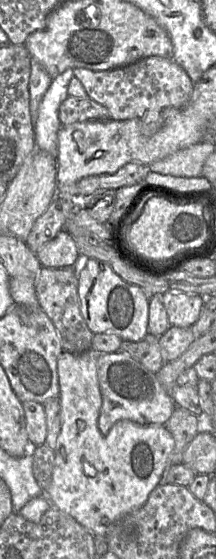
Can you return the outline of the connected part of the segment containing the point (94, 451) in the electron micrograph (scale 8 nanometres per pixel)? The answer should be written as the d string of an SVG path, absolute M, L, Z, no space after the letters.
M89 349L89 350L87 350L85 352L82 352L82 353L70 353L70 352L62 351L60 356L58 357L58 360L57 360L57 373L58 373L58 382L59 382L59 395L58 395L58 397L59 397L60 406L61 406L61 429L60 429L60 433L59 433L58 439L57 439L57 446L54 449L55 460L54 460L54 467L53 467L53 471L52 471L51 483L50 483L48 489L44 492L44 494L46 495L46 497L48 498L50 503L52 504L52 506L54 506L58 510L60 510L60 511L68 514L69 516L71 516L81 526L83 526L85 529L87 529L91 534L93 534L94 536L105 536L106 532L107 532L107 529L110 525L114 524L115 522L117 522L119 519L121 519L125 515L127 515L131 512L134 512L134 511L138 510L141 506L143 506L143 504L147 501L148 496L151 493L151 491L159 483L161 483L163 481L163 473L168 468L168 466L170 465L170 456L171 456L171 454L174 450L175 441L174 441L174 438L171 435L171 433L166 429L165 425L159 425L159 424L141 425L141 424L135 423L135 422L133 422L131 420L127 420L127 419L122 419L122 420L118 420L117 422L115 422L113 424L113 426L110 428L110 430L107 432L107 434L102 434L99 431L99 429L98 429L98 417L99 417L100 409L101 409L101 405L102 405L102 397L101 397L101 393L100 393L98 374L97 374L97 357L98 357L98 354L103 354L103 353L96 353L92 349Z

